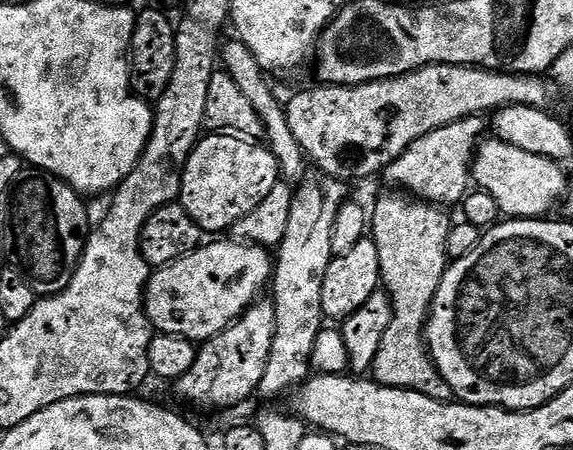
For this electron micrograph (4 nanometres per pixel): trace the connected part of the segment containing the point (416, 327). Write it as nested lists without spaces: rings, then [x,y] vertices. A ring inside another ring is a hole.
[[[399,190],[388,193],[376,202],[375,212],[373,208],[370,213],[369,236],[381,257],[381,288],[391,297],[393,320],[389,322],[389,330],[385,330],[385,338],[381,338],[370,375],[384,388],[404,388],[425,394],[425,398],[450,401],[451,387],[441,378],[427,350],[425,329],[441,278],[447,273],[447,239],[453,220],[438,204],[412,198]]]

